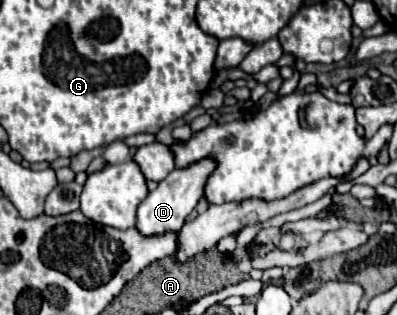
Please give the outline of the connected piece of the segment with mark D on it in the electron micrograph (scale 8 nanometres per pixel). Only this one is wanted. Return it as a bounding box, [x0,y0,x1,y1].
[137,159,213,237]

